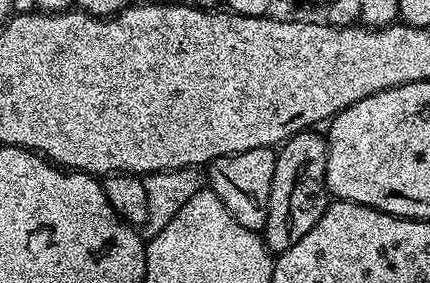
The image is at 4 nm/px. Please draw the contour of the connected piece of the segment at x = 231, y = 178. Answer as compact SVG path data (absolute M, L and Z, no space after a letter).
M269 147L248 149L228 157L213 159L208 165L208 187L224 201L224 209L249 231L261 232L268 221L268 197L272 193L272 173L276 169L275 152Z

